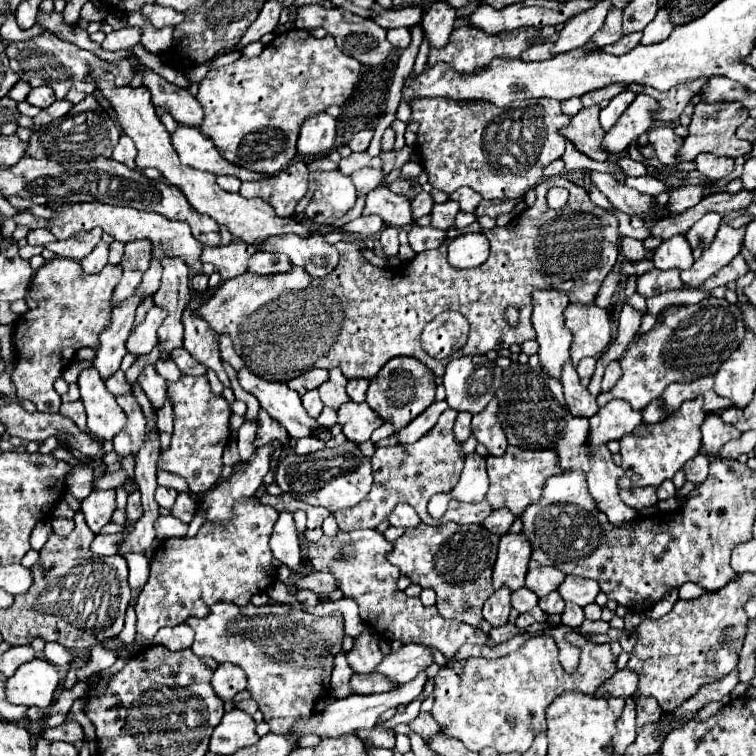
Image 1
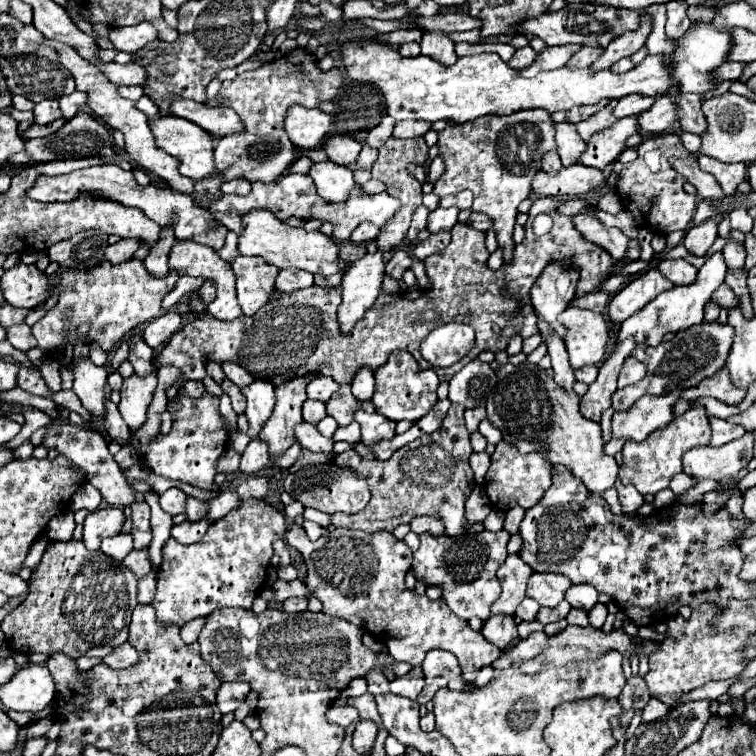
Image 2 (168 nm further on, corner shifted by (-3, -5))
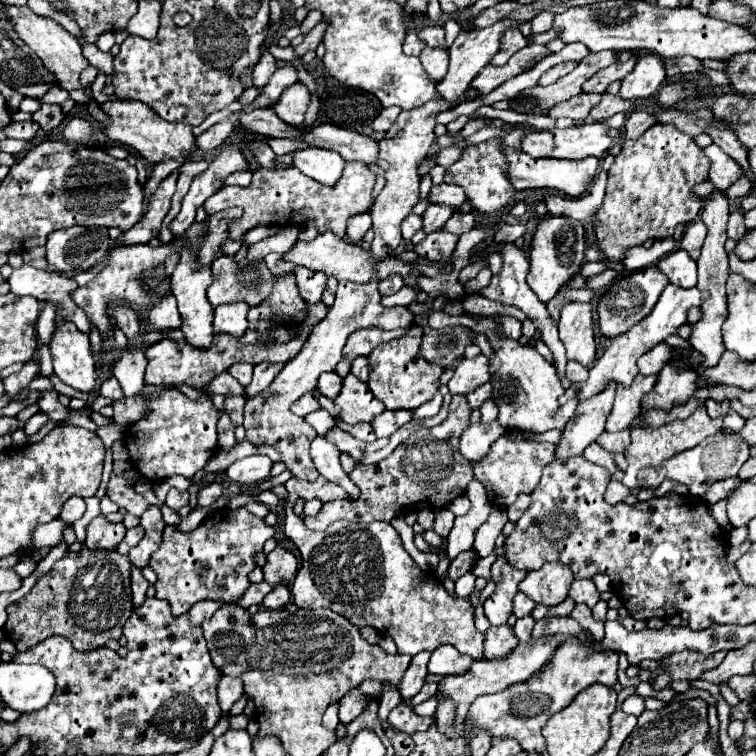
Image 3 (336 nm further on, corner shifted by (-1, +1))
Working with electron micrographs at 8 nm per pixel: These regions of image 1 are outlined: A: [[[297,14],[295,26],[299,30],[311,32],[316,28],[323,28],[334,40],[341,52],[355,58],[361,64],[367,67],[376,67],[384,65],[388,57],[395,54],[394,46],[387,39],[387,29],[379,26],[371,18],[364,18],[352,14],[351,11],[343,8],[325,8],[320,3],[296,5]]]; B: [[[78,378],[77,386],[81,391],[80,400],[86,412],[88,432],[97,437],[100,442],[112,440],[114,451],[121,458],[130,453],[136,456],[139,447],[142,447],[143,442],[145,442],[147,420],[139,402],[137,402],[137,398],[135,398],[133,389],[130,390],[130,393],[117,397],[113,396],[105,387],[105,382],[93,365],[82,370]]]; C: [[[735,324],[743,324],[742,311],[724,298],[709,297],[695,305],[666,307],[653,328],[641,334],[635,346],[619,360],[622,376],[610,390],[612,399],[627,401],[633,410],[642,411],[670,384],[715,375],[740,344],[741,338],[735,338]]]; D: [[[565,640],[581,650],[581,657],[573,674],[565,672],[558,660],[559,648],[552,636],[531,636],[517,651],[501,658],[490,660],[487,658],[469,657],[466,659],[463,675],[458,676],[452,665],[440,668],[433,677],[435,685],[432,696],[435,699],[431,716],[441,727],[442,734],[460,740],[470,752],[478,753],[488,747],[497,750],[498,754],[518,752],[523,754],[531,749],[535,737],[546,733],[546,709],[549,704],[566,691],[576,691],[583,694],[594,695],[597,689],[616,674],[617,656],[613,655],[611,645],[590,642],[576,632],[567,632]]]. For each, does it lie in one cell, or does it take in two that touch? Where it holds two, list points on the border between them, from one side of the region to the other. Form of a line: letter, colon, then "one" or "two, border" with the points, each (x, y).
A: one
B: two, border (116, 397), (116, 403), (122, 409), (126, 419), (124, 425), (113, 436), (112, 440)
C: one
D: one

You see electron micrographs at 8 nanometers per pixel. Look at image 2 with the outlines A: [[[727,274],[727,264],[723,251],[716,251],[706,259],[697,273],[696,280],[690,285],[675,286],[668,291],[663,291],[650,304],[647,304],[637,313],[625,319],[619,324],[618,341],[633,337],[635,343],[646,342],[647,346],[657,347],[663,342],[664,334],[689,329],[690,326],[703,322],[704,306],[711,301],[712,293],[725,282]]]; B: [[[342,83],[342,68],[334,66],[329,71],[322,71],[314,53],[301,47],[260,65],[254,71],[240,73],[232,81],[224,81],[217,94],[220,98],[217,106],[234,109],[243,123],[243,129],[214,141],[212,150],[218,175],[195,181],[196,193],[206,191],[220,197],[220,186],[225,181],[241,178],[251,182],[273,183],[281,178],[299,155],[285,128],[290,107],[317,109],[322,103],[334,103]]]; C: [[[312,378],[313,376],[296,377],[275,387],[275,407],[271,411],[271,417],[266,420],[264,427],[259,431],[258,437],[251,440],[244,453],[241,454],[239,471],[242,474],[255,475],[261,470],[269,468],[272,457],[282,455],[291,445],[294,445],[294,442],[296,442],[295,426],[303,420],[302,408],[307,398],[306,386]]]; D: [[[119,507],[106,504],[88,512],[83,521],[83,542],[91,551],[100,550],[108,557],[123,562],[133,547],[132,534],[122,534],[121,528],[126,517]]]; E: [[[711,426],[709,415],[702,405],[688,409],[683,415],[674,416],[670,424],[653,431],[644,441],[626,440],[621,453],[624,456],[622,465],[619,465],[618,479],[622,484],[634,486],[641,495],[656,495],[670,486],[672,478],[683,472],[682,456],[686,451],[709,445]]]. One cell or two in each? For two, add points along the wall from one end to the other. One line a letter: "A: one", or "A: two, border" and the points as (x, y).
A: one
B: one
C: two, border (257, 439), (262, 439), (267, 444), (268, 454), (271, 457)
D: two, border (121, 532), (106, 537), (99, 544), (99, 549)
E: one

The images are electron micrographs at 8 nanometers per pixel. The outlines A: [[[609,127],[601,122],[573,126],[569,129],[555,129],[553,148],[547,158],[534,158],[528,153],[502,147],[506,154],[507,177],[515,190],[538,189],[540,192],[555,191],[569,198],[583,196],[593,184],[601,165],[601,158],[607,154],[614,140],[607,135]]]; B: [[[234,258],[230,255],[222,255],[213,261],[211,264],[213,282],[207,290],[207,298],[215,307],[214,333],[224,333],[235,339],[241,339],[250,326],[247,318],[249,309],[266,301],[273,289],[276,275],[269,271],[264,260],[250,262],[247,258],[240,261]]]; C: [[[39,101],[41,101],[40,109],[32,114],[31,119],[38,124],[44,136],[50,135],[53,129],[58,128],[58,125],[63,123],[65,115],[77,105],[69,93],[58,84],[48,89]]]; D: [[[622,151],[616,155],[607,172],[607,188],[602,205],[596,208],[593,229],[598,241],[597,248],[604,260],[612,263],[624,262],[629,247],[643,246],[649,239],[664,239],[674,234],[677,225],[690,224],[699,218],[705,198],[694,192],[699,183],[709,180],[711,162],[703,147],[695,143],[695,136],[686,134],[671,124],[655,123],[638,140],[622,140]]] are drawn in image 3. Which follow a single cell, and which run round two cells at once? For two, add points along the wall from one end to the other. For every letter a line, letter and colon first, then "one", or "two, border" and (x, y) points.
A: two, border (547, 158), (578, 159), (591, 155), (600, 158)
B: two, border (250, 306), (240, 300), (219, 304), (215, 308)
C: two, border (41, 103), (55, 103), (65, 114)
D: one

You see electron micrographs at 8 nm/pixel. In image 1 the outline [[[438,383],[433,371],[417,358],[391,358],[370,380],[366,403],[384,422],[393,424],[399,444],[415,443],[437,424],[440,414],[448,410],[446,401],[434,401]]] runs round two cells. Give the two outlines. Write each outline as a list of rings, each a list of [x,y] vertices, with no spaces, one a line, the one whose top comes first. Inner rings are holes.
[[[396,357],[383,365],[383,369],[370,380],[366,403],[384,422],[391,422],[396,431],[405,429],[435,400],[439,380],[424,362],[412,357]]]
[[[434,401],[429,408],[419,414],[418,418],[414,418],[414,421],[405,429],[396,431],[397,442],[404,445],[417,442],[437,424],[440,414],[445,412],[445,410],[448,410],[446,401]]]

